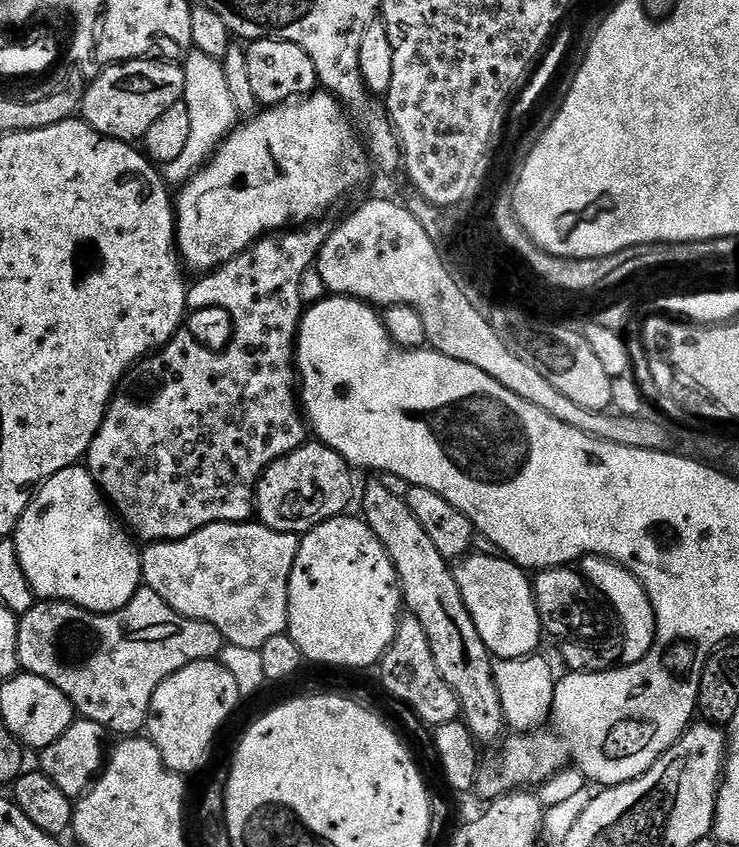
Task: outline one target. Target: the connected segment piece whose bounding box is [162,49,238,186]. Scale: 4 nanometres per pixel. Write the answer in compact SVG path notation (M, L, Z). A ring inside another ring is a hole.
M191 49L182 64L185 86L182 103L189 111L189 139L181 157L166 164L162 174L165 181L172 186L182 186L188 183L193 174L199 171L211 159L221 141L235 128L238 122L238 113L234 102L231 101L230 90L227 87L223 63L202 54L201 51Z

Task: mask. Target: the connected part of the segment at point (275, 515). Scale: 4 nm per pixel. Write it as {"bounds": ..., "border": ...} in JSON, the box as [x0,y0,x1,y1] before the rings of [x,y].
{"bounds":[254,442,353,534],"border":[[[305,442],[289,456],[278,458],[256,481],[254,512],[259,523],[275,532],[303,534],[325,518],[343,516],[352,500],[353,469],[334,450],[319,442]]]}

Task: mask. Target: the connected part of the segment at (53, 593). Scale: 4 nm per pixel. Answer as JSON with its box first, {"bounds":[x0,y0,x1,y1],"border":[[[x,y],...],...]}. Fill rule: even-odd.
{"bounds":[14,466,144,612],"border":[[[77,466],[62,470],[58,474],[51,476],[49,480],[44,481],[39,488],[35,489],[31,502],[26,506],[26,510],[20,515],[20,520],[16,524],[14,539],[16,549],[18,550],[18,558],[22,562],[22,570],[26,570],[26,578],[30,578],[30,586],[41,601],[76,604],[88,612],[117,612],[118,610],[122,610],[122,606],[126,606],[130,602],[130,598],[134,598],[134,594],[142,587],[144,566],[141,549],[139,547],[136,549],[137,541],[114,519],[113,509],[106,503],[100,487],[98,487],[94,482],[94,478],[88,473],[87,467]]]}

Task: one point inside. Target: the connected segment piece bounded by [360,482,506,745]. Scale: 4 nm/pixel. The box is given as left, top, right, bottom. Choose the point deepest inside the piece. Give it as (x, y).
(429, 591)

